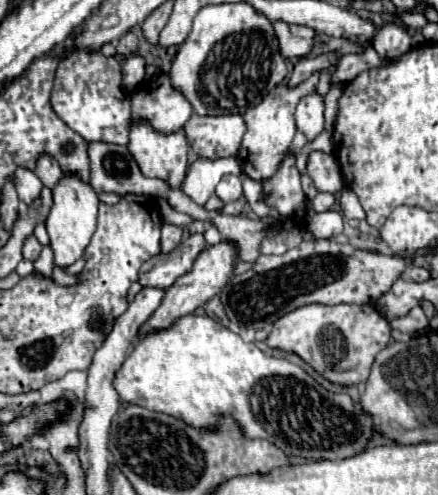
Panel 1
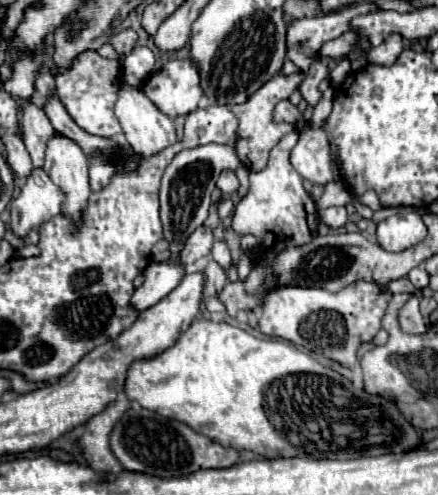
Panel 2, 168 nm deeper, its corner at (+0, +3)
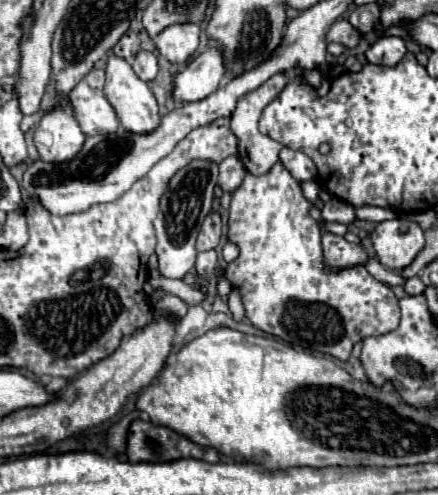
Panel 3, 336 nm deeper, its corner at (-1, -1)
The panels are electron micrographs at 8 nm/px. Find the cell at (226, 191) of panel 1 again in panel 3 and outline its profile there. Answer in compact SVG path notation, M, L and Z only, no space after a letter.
M228 156L224 162L220 162L218 186L224 192L234 192L242 184L244 176L246 176L246 168L240 162L240 158L238 156Z

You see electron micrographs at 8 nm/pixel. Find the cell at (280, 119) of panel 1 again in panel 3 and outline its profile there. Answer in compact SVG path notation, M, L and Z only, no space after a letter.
M274 74L270 80L266 80L256 92L250 92L248 96L244 96L244 100L240 100L240 104L236 106L236 110L232 112L232 122L230 128L234 132L234 136L238 138L238 154L240 160L244 162L246 170L252 174L264 174L268 172L276 162L278 162L278 152L282 150L282 144L272 140L270 136L264 136L258 132L258 120L262 110L282 92L282 88L288 84L288 78L284 74Z

